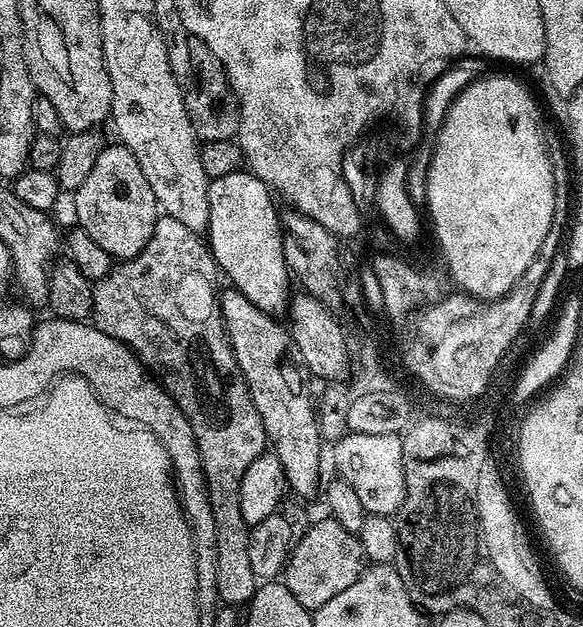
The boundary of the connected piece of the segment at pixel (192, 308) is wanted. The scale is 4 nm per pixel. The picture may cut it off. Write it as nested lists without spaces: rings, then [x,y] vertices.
[[[161,216],[155,224],[155,232],[151,232],[151,240],[147,240],[147,248],[143,248],[139,256],[118,261],[106,278],[96,282],[91,318],[107,336],[122,342],[141,359],[142,366],[156,375],[175,404],[179,404],[183,416],[187,416],[187,424],[191,424],[191,432],[195,432],[195,444],[199,444],[209,503],[215,516],[217,597],[226,606],[241,608],[253,599],[259,580],[251,572],[247,553],[251,528],[239,512],[239,484],[243,484],[243,472],[247,472],[251,460],[266,453],[267,435],[225,334],[219,290],[213,287],[216,278],[219,278],[217,262],[206,239],[198,231],[179,224],[179,220]]]

